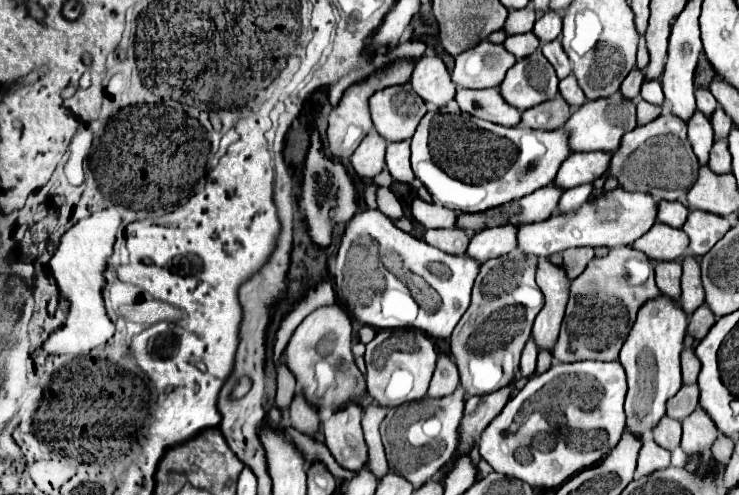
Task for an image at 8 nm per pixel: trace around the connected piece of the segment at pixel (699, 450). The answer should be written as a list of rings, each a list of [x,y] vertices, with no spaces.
[[[696,408],[686,420],[682,420],[682,450],[690,458],[694,454],[704,456],[714,440],[718,438],[718,430],[710,416],[702,408]]]

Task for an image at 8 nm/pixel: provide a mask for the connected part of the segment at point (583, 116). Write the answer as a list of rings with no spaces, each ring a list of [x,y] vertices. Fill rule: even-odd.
[[[616,92],[610,98],[598,98],[584,102],[562,126],[562,130],[568,136],[568,146],[572,152],[614,152],[618,148],[618,140],[636,128],[636,116],[634,116],[636,102],[622,98],[620,92]]]

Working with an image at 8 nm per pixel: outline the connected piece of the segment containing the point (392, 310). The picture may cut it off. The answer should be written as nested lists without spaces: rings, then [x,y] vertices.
[[[358,208],[340,238],[340,246],[332,262],[332,274],[338,304],[344,306],[358,324],[378,330],[416,328],[426,332],[430,338],[446,340],[470,304],[470,290],[478,274],[478,262],[464,254],[446,254],[426,244],[422,238],[400,230],[378,208]]]

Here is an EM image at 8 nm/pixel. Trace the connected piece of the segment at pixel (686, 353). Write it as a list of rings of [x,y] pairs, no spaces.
[[[682,350],[682,382],[696,384],[700,374],[700,360],[696,358],[694,350]]]

